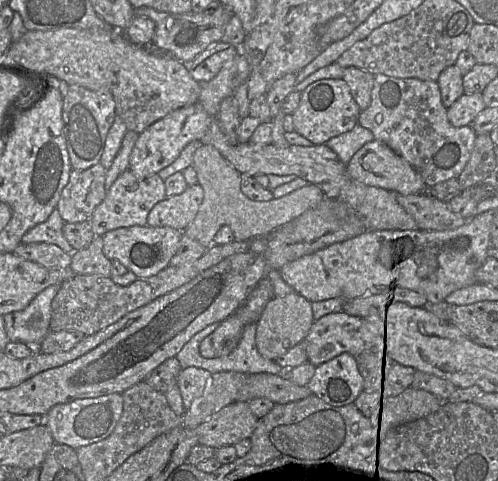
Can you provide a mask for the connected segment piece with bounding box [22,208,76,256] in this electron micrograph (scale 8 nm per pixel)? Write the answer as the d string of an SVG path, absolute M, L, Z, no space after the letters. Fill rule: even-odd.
M55 208L45 222L34 226L24 234L22 243L54 244L72 256L76 250L74 250L63 235L64 224L65 222L62 219L58 209Z

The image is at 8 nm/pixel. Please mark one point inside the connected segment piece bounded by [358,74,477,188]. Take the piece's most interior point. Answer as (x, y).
(407, 115)

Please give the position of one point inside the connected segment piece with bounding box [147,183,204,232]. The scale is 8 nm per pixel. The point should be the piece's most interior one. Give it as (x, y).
(178, 211)

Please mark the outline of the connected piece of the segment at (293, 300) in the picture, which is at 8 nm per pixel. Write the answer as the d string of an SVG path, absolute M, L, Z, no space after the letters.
M296 291L282 297L274 297L257 321L256 344L260 354L270 360L280 358L305 340L314 322L312 302Z

